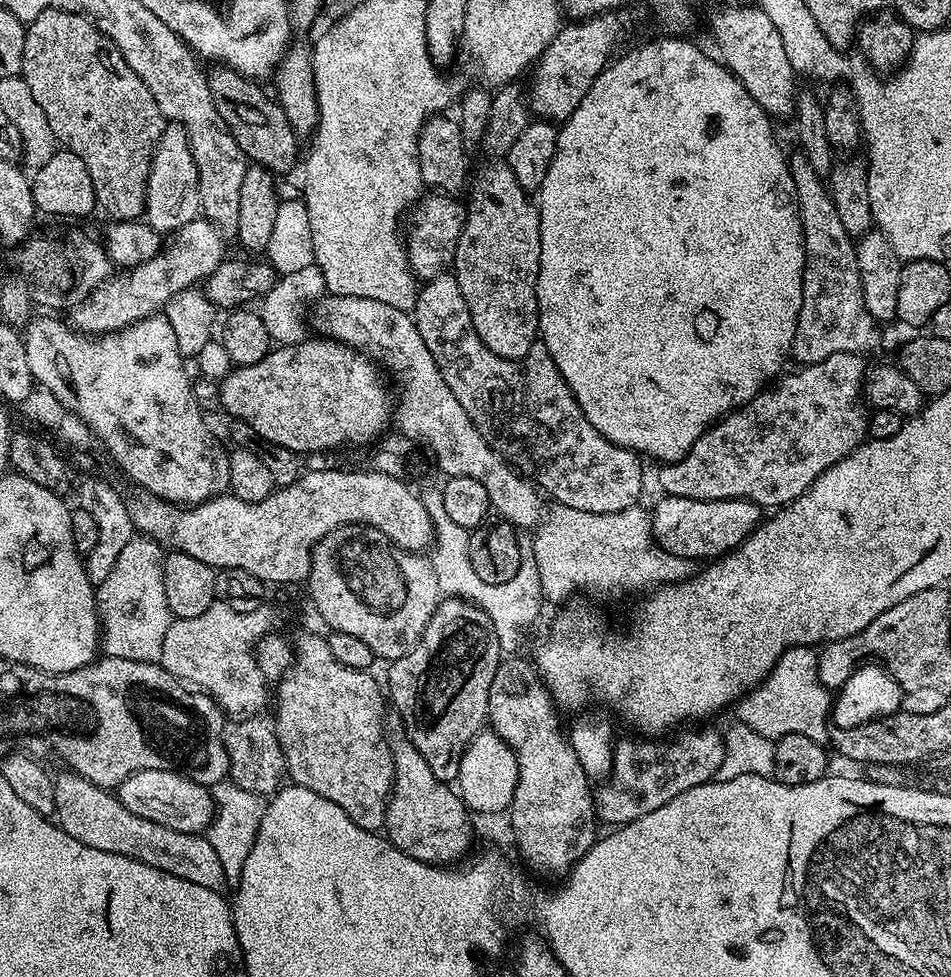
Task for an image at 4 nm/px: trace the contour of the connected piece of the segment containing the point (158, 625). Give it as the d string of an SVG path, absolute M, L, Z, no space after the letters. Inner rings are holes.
M133 535L132 540L126 542L122 554L118 554L118 562L114 562L114 570L110 570L106 582L96 588L103 655L151 664L162 658L162 641L174 619L166 602L165 555L165 549L156 540Z

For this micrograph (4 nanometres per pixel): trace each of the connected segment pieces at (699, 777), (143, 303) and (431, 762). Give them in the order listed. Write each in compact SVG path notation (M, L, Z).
M700 728L697 732L684 731L688 730L677 731L671 738L617 739L615 741L612 750L612 769L608 771L606 779L601 783L605 784L601 788L597 787L594 792L596 819L601 825L619 826L634 822L642 818L642 814L650 814L650 810L658 810L658 806L666 806L670 798L678 798L678 794L699 784L707 784L715 777L716 771L722 765L723 735L720 732L716 733L712 728Z
M203 218L186 222L171 237L172 245L161 247L160 253L138 266L113 275L108 283L94 289L71 309L70 324L77 333L107 334L120 332L147 316L155 316L182 290L191 288L211 276L226 258L224 240L219 228Z
M444 598L437 604L430 622L426 622L426 630L419 642L405 656L391 661L388 688L386 684L391 707L392 704L396 707L396 712L404 723L404 735L408 737L414 750L418 750L418 754L426 758L426 766L434 770L434 778L452 782L459 777L464 749L488 719L490 686L494 682L494 674L501 659L498 635L495 634L490 618L479 605L470 600Z

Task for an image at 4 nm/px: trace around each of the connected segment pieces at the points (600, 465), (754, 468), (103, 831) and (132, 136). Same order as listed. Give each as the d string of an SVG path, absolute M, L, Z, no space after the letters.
M448 270L439 272L432 280L423 281L422 287L416 293L414 319L418 326L418 334L422 334L422 342L426 342L426 347L428 347L430 354L434 357L434 362L442 374L442 379L445 380L446 386L450 386L450 391L454 394L454 398L458 398L458 403L462 405L462 410L466 410L470 422L474 422L478 434L482 434L482 438L486 438L489 446L503 460L508 461L517 472L535 482L545 493L548 491L553 496L553 501L556 504L570 506L574 510L590 510L590 514L614 514L618 510L637 507L639 500L636 499L639 498L640 491L644 488L644 468L640 465L641 457L630 448L612 444L602 434L598 434L598 430L594 430L594 426L590 426L586 414L582 414L582 406L578 406L570 386L566 386L566 378L562 378L558 366L554 366L554 358L550 358L550 350L546 350L544 343L537 342L520 360L502 358L498 354L494 354L494 350L487 348L482 342L482 338L478 338L478 334L474 330L474 322L470 318L470 310L466 307L466 298L462 298L462 290L458 290L458 278Z
M847 352L846 354L830 354L822 362L805 364L800 372L789 371L781 375L771 386L758 393L748 404L743 404L740 408L733 408L723 420L707 428L694 442L694 446L680 460L675 460L673 464L664 464L660 472L660 492L670 496L681 496L682 498L698 498L699 500L749 500L759 504L761 509L776 510L781 506L794 502L803 492L816 481L830 466L834 466L844 456L853 452L859 444L863 444L866 439L866 401L862 395L864 391L864 381L866 377L865 357L858 352Z
M60 772L53 777L53 811L56 822L66 834L94 850L133 857L154 869L183 877L188 882L215 892L221 893L227 887L222 862L207 835L173 830L158 822L140 818L126 809L115 793L90 783L76 772Z
M51 8L38 18L34 18L24 34L24 57L22 58L22 75L30 94L42 106L54 130L54 138L61 149L78 154L90 170L94 181L96 203L113 221L140 220L144 214L144 199L148 175L152 165L152 155L158 138L162 138L165 126L164 115L154 102L154 94L146 90L146 82L130 70L126 58L97 30L89 17L80 16L77 12L67 12L61 8Z

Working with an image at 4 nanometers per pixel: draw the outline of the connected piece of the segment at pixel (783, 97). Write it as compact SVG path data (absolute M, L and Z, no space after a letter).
M759 6L752 8L720 8L708 24L712 27L712 36L716 39L715 51L725 68L737 76L746 86L746 94L762 106L762 110L770 118L776 116L791 117L796 110L798 73L790 66L790 58L786 55L786 46L782 42L782 34L778 34L774 22Z

